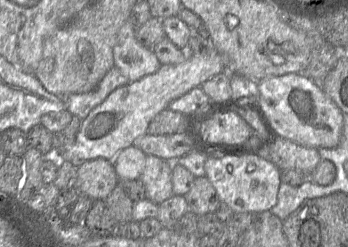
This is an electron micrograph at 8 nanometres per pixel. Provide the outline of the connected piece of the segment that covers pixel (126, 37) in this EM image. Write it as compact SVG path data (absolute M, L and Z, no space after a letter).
M128 19L121 26L113 48L114 67L129 83L153 74L161 67L152 49L137 40L136 28Z

